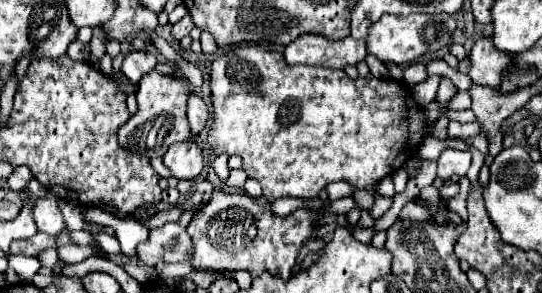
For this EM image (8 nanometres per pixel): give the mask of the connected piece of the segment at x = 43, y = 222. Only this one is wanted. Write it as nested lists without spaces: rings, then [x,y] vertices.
[[[44,196],[36,202],[34,222],[36,222],[40,232],[50,234],[50,236],[58,236],[60,232],[66,230],[64,218],[62,218],[60,208],[58,208],[58,200],[54,196]]]

